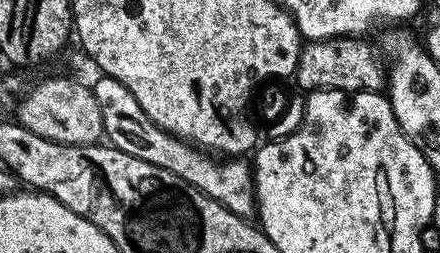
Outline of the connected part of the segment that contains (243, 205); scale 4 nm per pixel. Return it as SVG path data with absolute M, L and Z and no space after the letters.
M99 76L93 82L93 89L97 108L101 108L103 133L110 145L137 160L145 160L157 168L165 168L165 172L173 172L173 176L185 180L190 186L196 186L198 190L205 192L205 196L217 200L239 218L250 219L256 213L255 175L252 167L243 163L246 161L235 156L220 160L181 138L166 134L157 124L153 124L153 120L149 120L149 116L145 116L141 104L137 104L133 97L133 92L129 92L129 88L125 88L125 84L121 84L119 80Z

